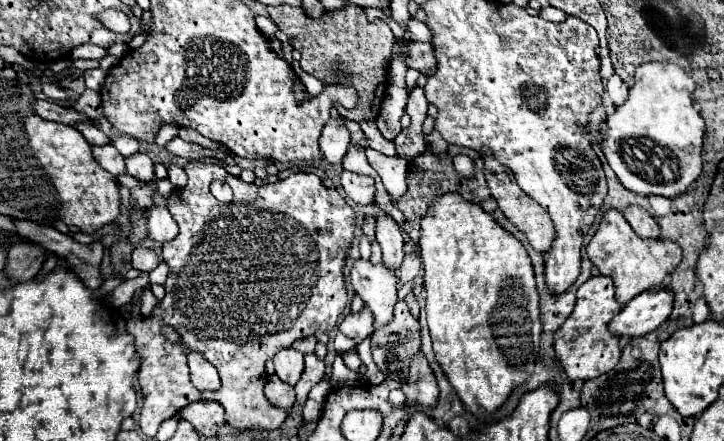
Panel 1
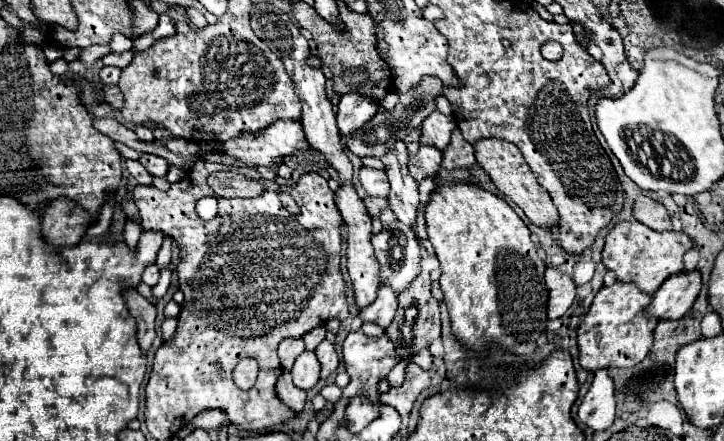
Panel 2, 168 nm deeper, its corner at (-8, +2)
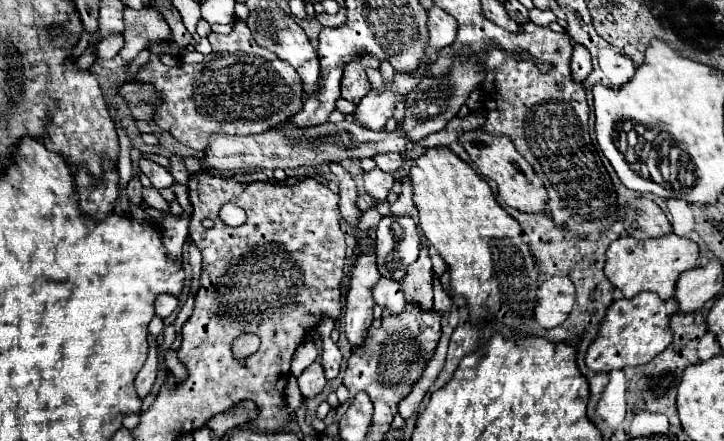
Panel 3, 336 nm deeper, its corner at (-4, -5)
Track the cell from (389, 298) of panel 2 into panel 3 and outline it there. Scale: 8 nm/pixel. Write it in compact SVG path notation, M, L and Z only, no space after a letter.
M380 279L380 283L376 283L374 291L374 301L378 305L382 305L386 311L390 311L390 315L400 315L406 307L404 303L404 293L400 291L400 283L392 281L392 279Z

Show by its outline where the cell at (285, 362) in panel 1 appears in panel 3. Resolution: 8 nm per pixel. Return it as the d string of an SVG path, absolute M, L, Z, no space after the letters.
M314 361L310 367L306 367L302 371L302 375L298 377L298 387L304 397L316 397L324 385L326 385L326 377L324 377L324 369L320 367L318 361Z

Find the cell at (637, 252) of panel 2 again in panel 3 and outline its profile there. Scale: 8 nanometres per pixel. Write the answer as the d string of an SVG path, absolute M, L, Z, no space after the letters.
M668 233L656 239L638 241L634 237L618 237L606 249L604 273L614 287L622 291L624 297L634 297L640 291L652 291L660 299L672 299L674 285L680 273L692 269L698 259L698 245L686 237Z

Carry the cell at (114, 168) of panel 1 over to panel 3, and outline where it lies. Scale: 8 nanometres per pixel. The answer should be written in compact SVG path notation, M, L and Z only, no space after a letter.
M142 187L142 199L144 199L144 203L148 203L148 205L152 205L152 207L164 211L164 213L168 213L170 205L162 199L162 195L158 193L158 189L154 189L154 187Z

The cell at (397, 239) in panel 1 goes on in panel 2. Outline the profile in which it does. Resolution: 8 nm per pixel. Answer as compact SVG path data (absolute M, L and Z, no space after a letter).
M398 140L380 160L384 162L388 180L392 184L390 194L388 194L390 208L394 210L394 214L400 222L412 226L416 212L420 208L420 198L418 198L418 184L414 182L414 178L408 172L408 166L406 166L406 162L408 162L406 144L402 140Z

